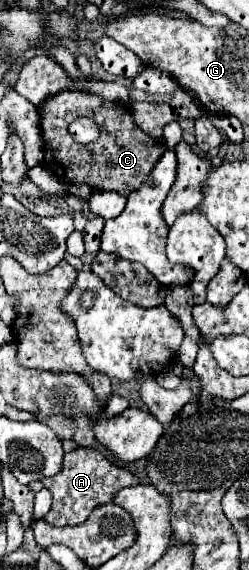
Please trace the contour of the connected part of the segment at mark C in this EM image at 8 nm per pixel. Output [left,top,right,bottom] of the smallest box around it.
[40,92,164,196]

